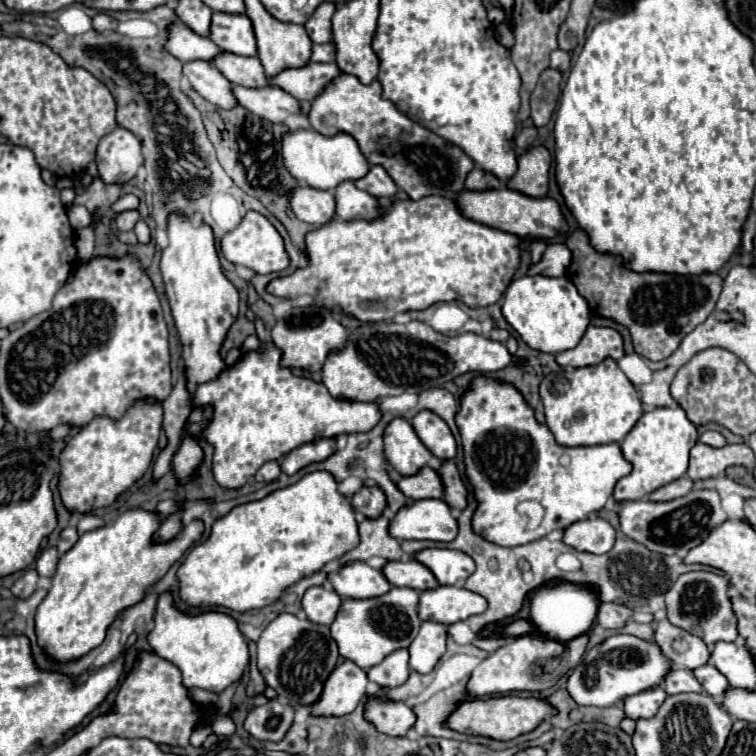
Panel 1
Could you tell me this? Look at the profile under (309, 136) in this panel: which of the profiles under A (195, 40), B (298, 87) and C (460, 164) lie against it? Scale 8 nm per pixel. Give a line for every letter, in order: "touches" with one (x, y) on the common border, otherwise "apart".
A: apart
B: apart
C: touches (346, 133)

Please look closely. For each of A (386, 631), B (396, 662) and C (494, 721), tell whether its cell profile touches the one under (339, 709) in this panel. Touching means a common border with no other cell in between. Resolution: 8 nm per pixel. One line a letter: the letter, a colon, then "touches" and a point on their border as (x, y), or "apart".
A: touches (356, 664)
B: touches (367, 677)
C: apart

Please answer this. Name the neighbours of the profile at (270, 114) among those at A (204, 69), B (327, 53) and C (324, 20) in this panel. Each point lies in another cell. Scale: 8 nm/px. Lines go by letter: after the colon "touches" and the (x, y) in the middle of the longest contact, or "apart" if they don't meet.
A: touches (233, 95)
B: apart
C: apart

